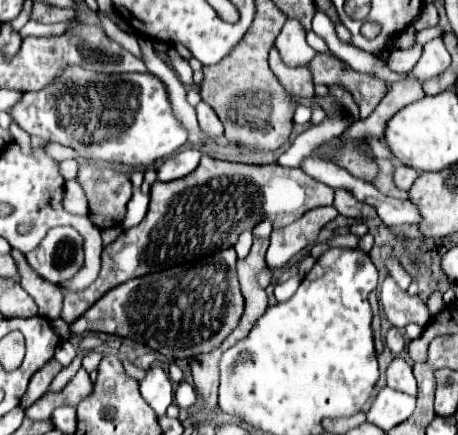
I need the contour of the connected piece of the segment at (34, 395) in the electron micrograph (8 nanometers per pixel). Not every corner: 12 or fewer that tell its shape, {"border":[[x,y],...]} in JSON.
{"border":[[50,359],[38,369],[22,399],[28,409],[50,387],[62,365]]}

